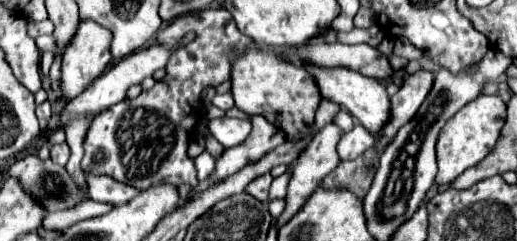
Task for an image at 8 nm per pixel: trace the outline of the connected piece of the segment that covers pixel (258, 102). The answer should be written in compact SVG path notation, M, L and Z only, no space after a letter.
M246 49L232 61L230 71L232 97L240 111L246 115L262 115L272 125L284 129L288 139L298 139L300 133L308 133L308 125L314 121L314 113L322 101L312 75L296 63L286 63L278 59L272 49Z

